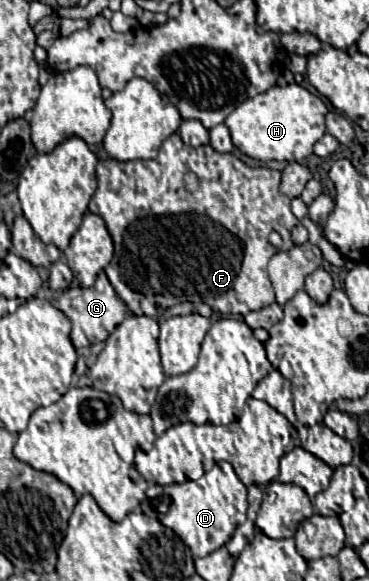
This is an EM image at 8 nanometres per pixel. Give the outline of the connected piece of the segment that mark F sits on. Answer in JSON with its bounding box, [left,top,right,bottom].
[89,133,321,317]

